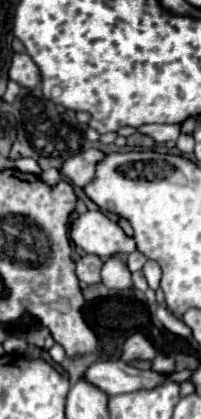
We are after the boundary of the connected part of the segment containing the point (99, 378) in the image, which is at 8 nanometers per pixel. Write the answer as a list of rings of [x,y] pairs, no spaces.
[[[95,361],[87,367],[83,379],[101,389],[105,395],[119,395],[135,389],[151,389],[163,381],[163,375],[151,369],[135,369],[125,361]]]

